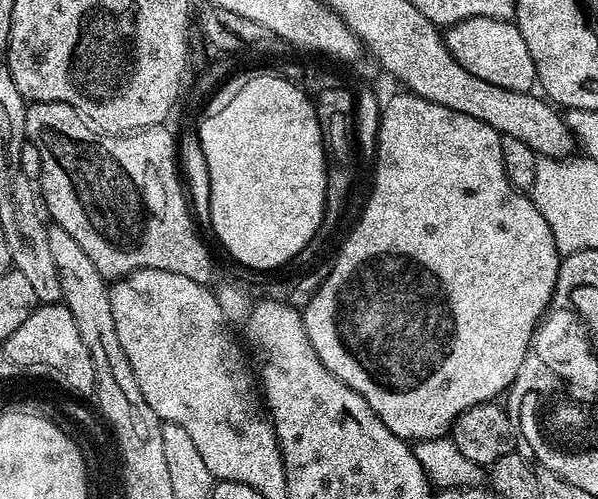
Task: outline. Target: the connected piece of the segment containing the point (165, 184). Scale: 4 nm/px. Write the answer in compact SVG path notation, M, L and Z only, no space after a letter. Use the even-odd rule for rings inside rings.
M37 101L27 105L25 127L27 141L35 145L41 155L41 175L37 181L49 217L51 212L50 220L69 231L103 277L118 279L139 269L160 269L185 275L185 279L193 279L193 283L212 284L211 253L199 238L200 230L189 208L177 164L177 137L167 130L166 124L122 135L101 133L73 107L60 101Z

